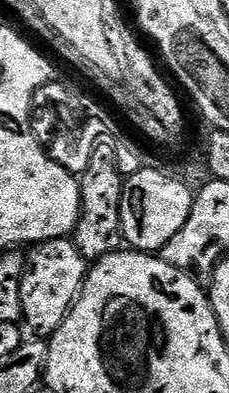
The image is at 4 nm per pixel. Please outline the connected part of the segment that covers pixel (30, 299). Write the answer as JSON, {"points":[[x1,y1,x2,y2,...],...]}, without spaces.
{"points":[[71,238,46,240,26,249,21,274,21,310,22,323,31,327,32,337,49,338,63,325,79,299,88,267,88,260,79,253]]}

